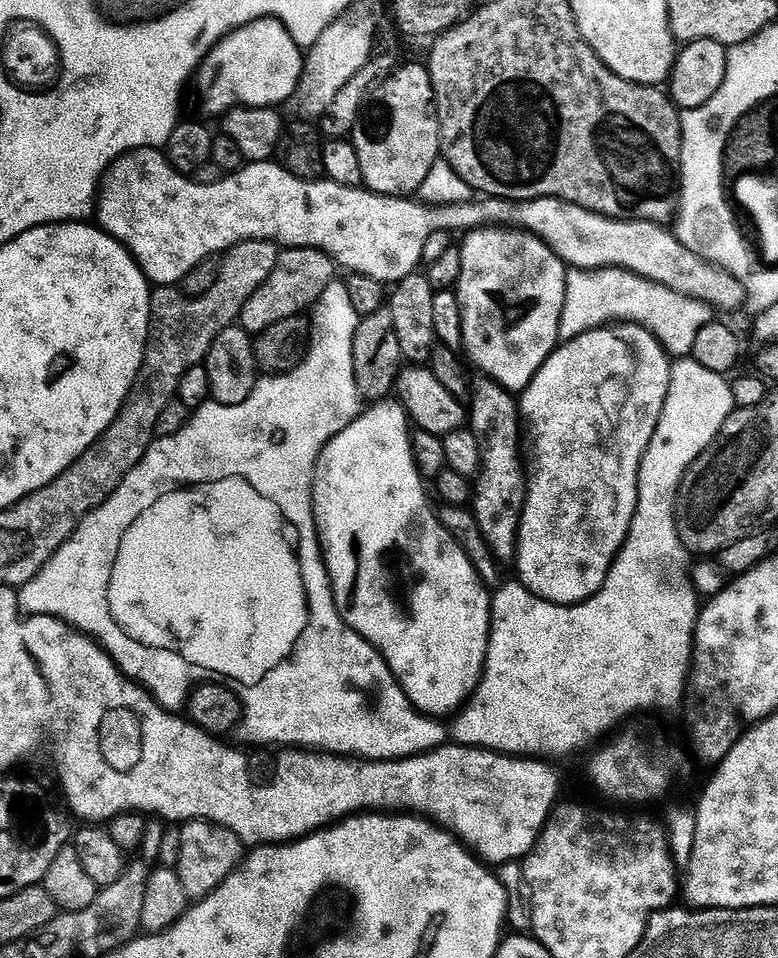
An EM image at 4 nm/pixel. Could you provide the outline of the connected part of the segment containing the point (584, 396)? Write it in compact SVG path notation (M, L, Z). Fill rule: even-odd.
M620 324L619 326L605 326L596 328L593 332L582 334L573 340L565 340L557 347L556 351L548 355L548 361L540 367L538 374L528 383L528 387L524 389L518 400L518 412L522 417L523 423L526 425L526 495L524 497L524 513L520 519L520 541L516 547L516 559L514 561L514 569L518 575L519 583L524 584L535 596L542 598L551 604L580 604L584 600L588 600L602 587L608 577L608 571L611 570L613 562L616 561L616 556L620 553L620 547L624 544L625 538L628 536L628 531L632 525L632 519L636 513L638 506L638 474L640 473L640 463L646 454L646 450L650 446L650 438L654 438L654 430L658 426L658 418L664 409L666 402L666 394L670 390L670 374L672 373L673 361L670 359L667 352L654 337L638 324Z

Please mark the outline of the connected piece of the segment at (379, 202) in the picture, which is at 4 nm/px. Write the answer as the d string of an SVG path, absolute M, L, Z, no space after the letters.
M139 148L115 160L105 172L98 189L94 212L97 217L100 215L99 227L128 249L128 253L144 271L147 280L156 286L179 285L186 278L186 274L190 274L190 270L194 270L194 266L198 266L203 260L227 253L233 244L244 244L247 240L271 240L281 249L322 250L330 259L336 261L341 269L348 268L349 273L366 274L385 286L394 286L421 267L424 258L422 249L425 248L426 238L430 238L430 234L438 230L464 234L473 228L500 225L515 226L532 233L543 244L550 246L550 250L554 250L559 260L563 260L565 265L572 268L624 268L627 272L633 272L642 278L678 290L680 294L701 300L714 310L736 308L746 300L744 288L735 278L691 252L680 241L680 237L667 227L645 220L610 220L606 216L599 216L582 206L574 206L558 198L519 202L476 198L467 204L425 206L415 199L403 196L380 196L376 192L369 192L365 187L338 186L326 178L299 180L275 162L248 162L240 171L225 175L214 185L202 186L196 185L187 175L177 172L163 151Z

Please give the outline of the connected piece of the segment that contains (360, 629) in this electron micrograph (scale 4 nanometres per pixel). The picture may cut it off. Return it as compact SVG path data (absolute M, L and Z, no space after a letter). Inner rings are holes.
M389 398L383 402L376 402L369 410L361 411L356 421L342 434L335 436L324 447L316 463L314 478L312 479L312 513L316 523L316 535L320 542L320 551L324 557L324 566L328 569L328 579L332 581L332 593L336 599L336 608L340 617L370 646L378 650L378 654L388 663L388 668L394 678L408 695L408 701L417 712L424 713L429 718L451 717L459 713L466 701L479 686L484 677L484 663L488 653L488 629L492 626L492 597L480 575L474 570L467 552L442 526L437 509L432 509L428 496L424 493L426 481L420 477L419 470L412 457L412 439L410 437L410 421L404 413L404 407L395 399Z

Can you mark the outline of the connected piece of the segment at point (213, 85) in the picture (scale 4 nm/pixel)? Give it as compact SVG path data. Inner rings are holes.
M266 16L233 29L211 48L194 77L194 88L208 116L223 117L231 108L276 108L295 97L305 53L280 20Z

